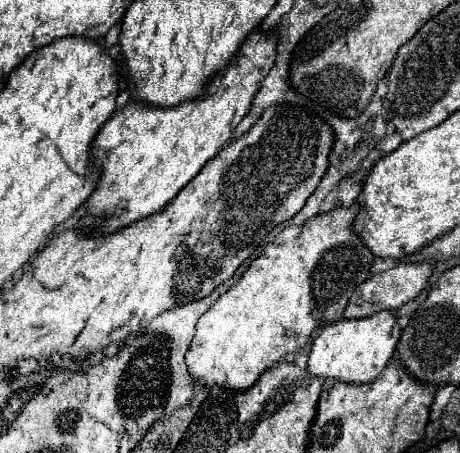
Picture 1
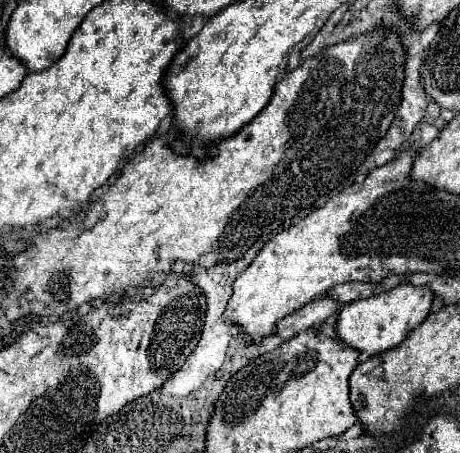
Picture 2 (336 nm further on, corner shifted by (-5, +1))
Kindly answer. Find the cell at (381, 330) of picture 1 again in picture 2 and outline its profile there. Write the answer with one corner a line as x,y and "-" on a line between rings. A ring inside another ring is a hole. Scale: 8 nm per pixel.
401,283
397,285
397,289
379,293
375,297
351,301
339,313
337,335
345,345
359,349
359,353
363,355
369,355
369,357
379,355
387,349
397,347
407,337
407,333
411,333
411,329
415,329
419,323
425,321
425,317
431,311
433,299
435,295
429,289
429,285

